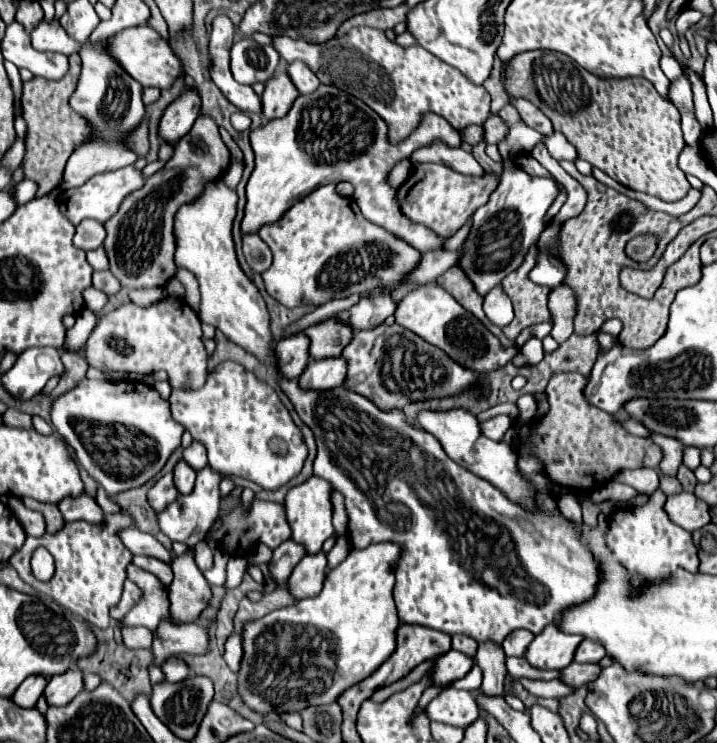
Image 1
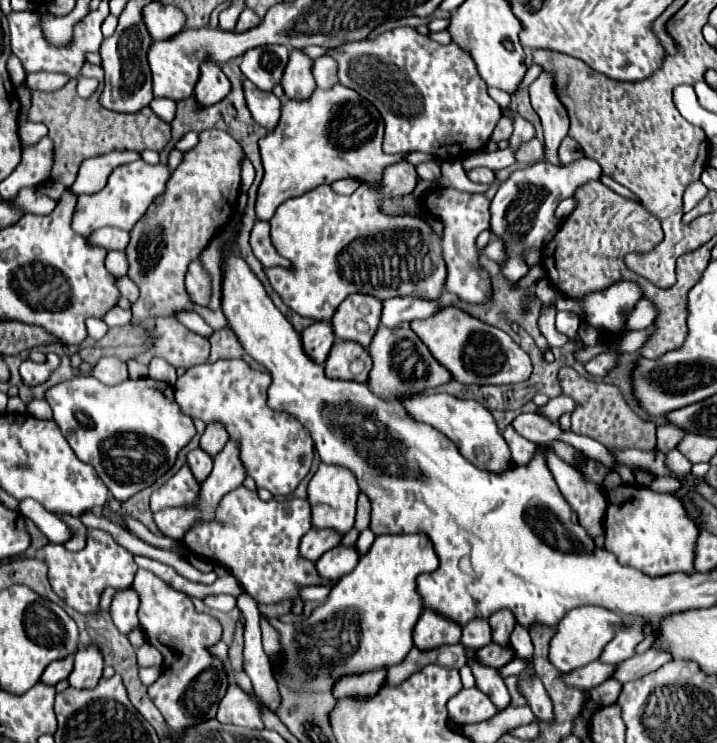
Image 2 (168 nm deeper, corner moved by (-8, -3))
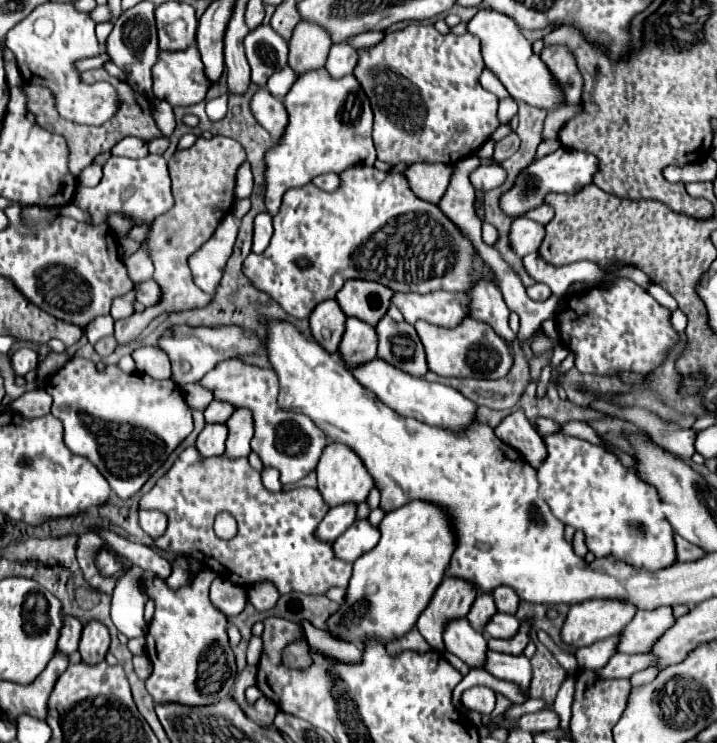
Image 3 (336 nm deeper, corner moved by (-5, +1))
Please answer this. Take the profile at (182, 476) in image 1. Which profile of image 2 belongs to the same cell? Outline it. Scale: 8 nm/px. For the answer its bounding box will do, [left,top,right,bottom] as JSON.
[188,447,214,481]

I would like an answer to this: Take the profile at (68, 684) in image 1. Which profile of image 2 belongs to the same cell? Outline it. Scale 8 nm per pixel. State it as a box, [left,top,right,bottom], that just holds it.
[68,645,104,689]

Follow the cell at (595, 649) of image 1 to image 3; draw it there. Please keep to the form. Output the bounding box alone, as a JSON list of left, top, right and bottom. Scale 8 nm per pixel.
[617,607,673,653]

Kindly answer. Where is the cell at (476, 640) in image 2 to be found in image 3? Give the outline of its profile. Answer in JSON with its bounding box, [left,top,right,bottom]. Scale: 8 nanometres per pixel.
[467,595,495,631]

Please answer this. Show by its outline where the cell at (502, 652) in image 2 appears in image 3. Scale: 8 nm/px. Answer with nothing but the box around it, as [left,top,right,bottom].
[487,623,529,655]

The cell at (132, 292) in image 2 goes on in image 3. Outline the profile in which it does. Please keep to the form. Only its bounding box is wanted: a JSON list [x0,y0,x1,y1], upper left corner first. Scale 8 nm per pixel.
[135,279,161,307]

